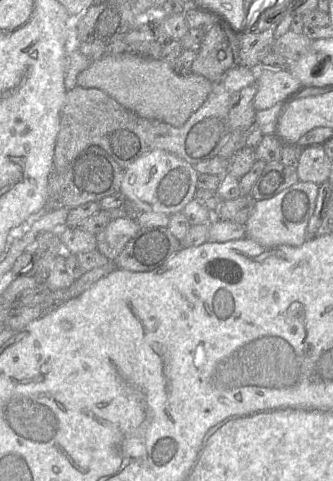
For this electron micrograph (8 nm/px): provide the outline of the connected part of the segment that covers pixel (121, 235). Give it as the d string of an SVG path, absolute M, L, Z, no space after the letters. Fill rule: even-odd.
M135 219L111 220L104 230L95 235L97 249L110 261L114 261L140 229Z

